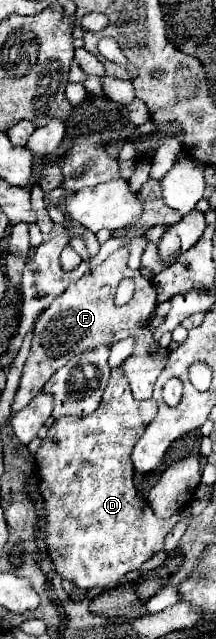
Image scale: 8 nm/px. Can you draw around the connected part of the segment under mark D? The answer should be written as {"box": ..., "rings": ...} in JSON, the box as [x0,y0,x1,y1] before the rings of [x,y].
{"box":[36,367,190,589],"rings":[[[120,367],[112,369],[108,387],[104,389],[100,409],[90,415],[82,417],[60,417],[48,429],[46,439],[42,439],[40,449],[36,451],[36,467],[40,475],[40,495],[46,509],[46,545],[48,555],[52,559],[54,571],[72,581],[78,589],[92,589],[92,587],[106,587],[118,581],[128,571],[140,569],[144,561],[148,561],[154,553],[164,551],[164,537],[168,531],[187,516],[190,516],[189,506],[185,506],[170,517],[158,519],[152,513],[152,507],[136,495],[132,475],[134,467],[130,461],[132,447],[142,437],[144,429],[156,417],[158,405],[154,399],[136,401],[132,391],[128,389],[128,381],[124,379]]]}

